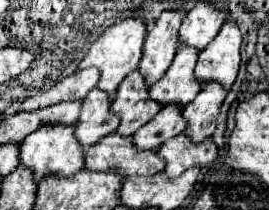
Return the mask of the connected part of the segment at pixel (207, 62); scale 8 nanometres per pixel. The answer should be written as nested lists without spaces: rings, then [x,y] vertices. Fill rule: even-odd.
[[[226,22],[218,36],[198,56],[194,76],[198,82],[216,80],[224,90],[230,90],[240,68],[242,36],[234,22]]]

